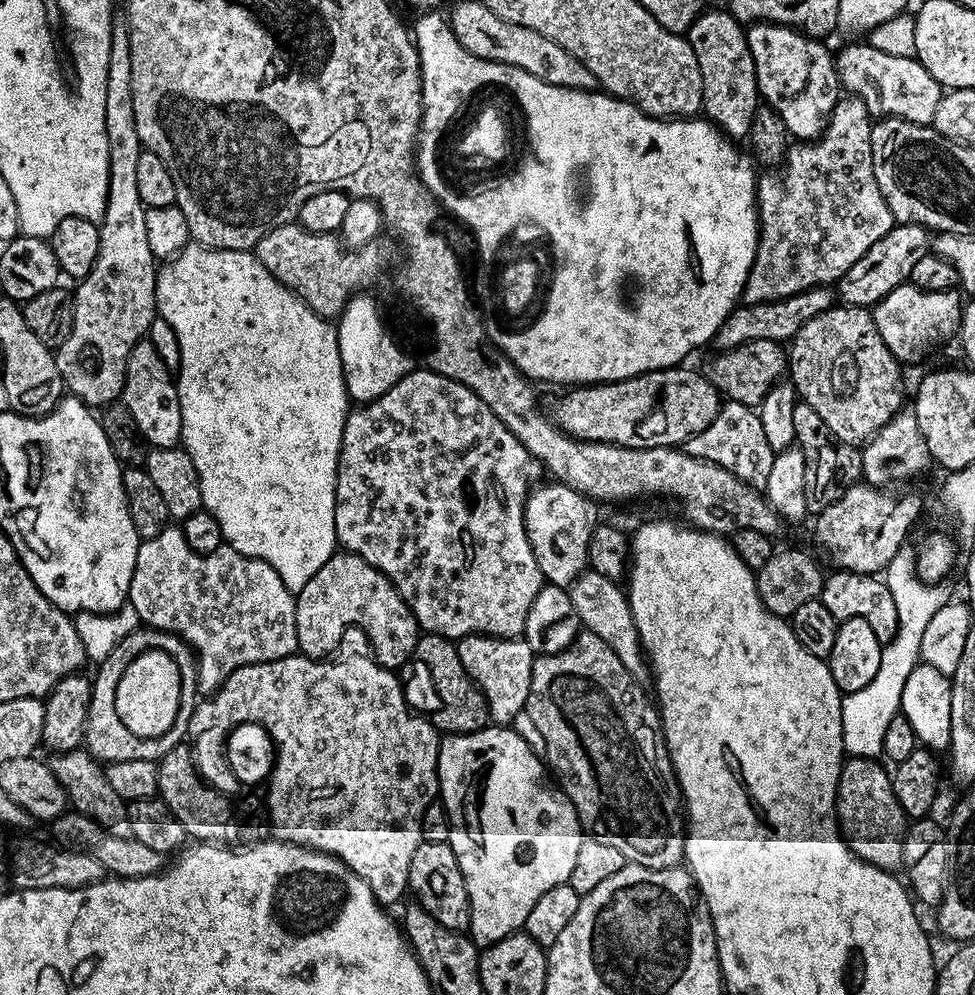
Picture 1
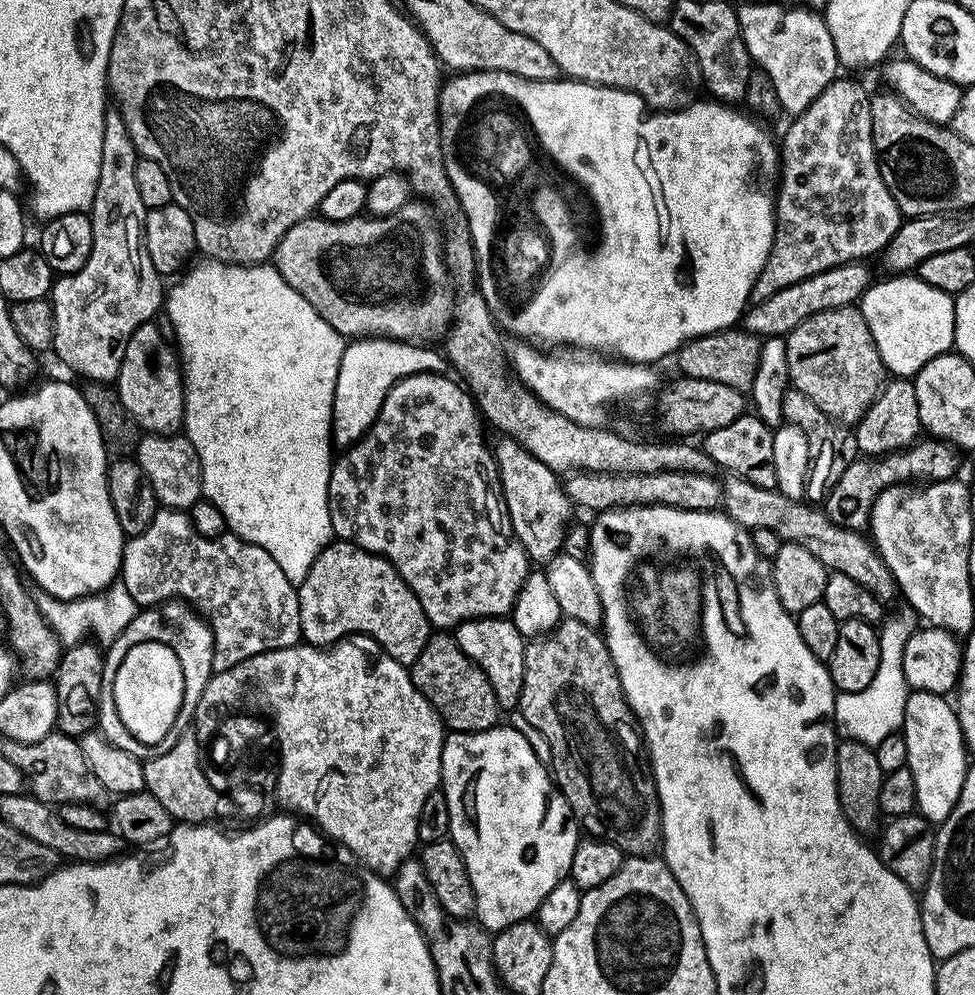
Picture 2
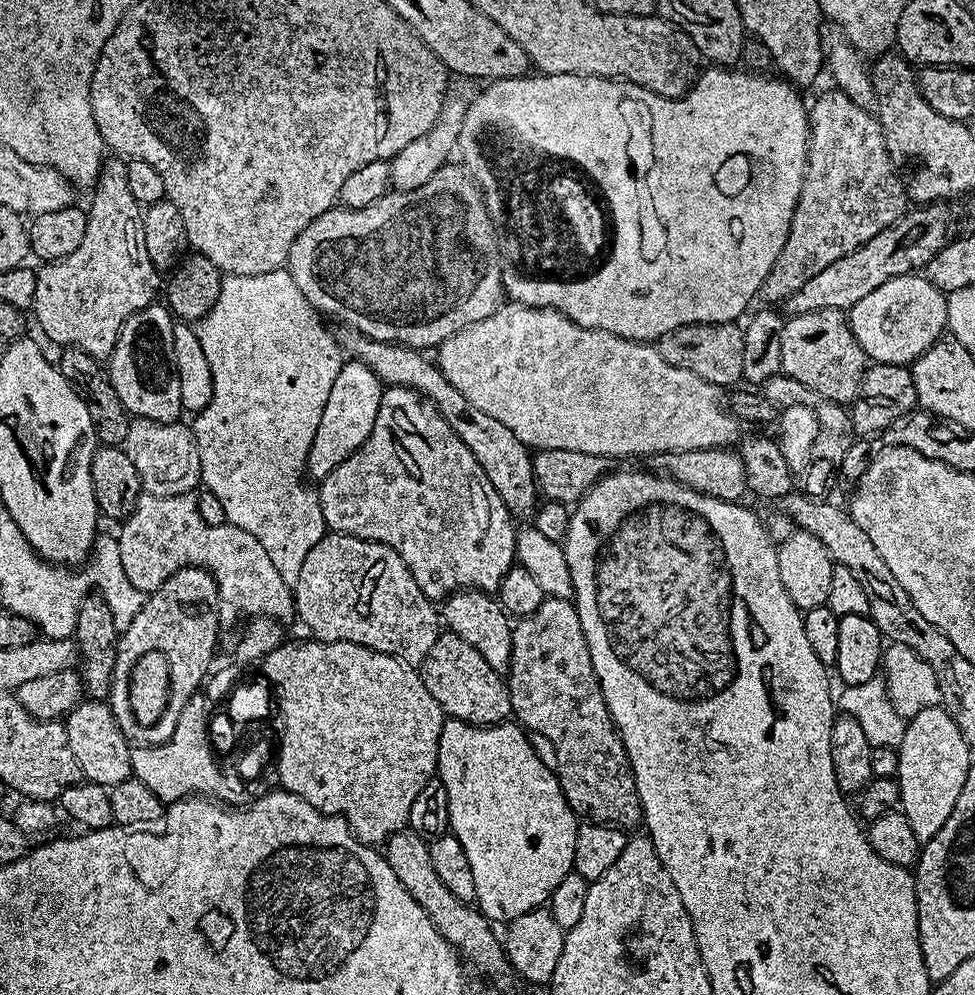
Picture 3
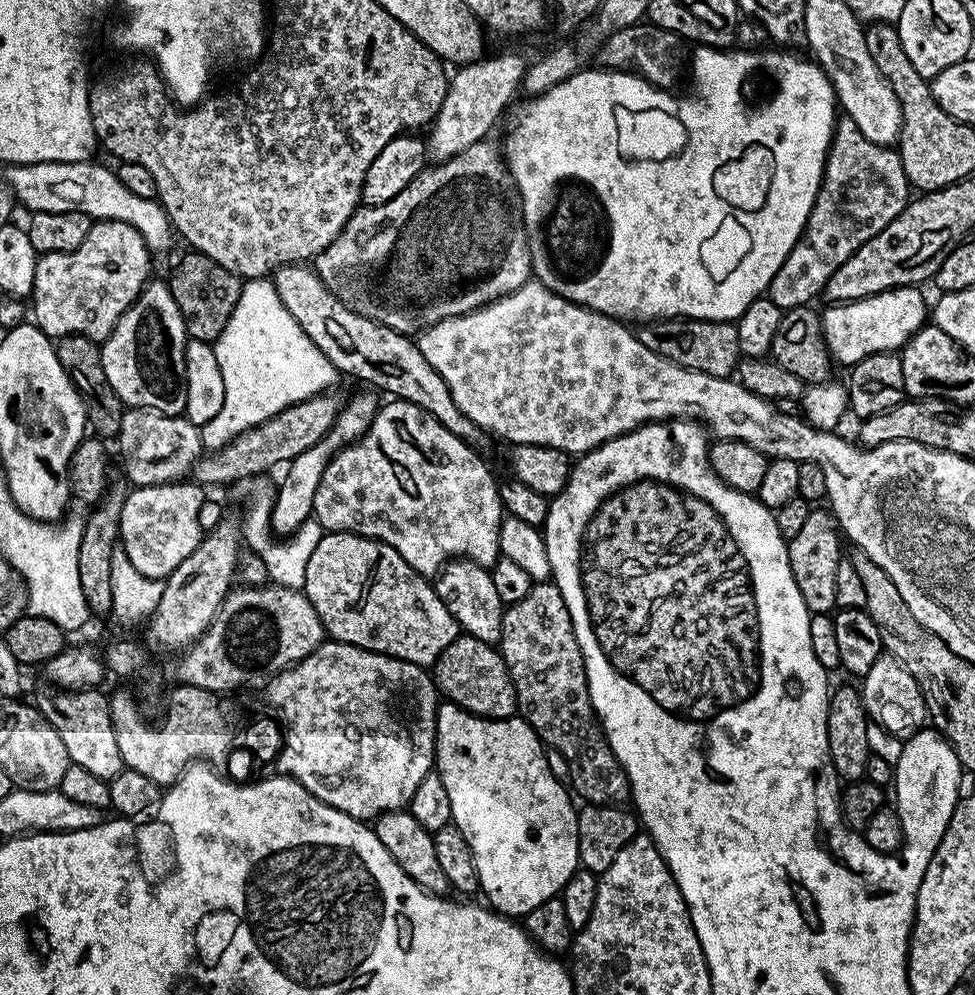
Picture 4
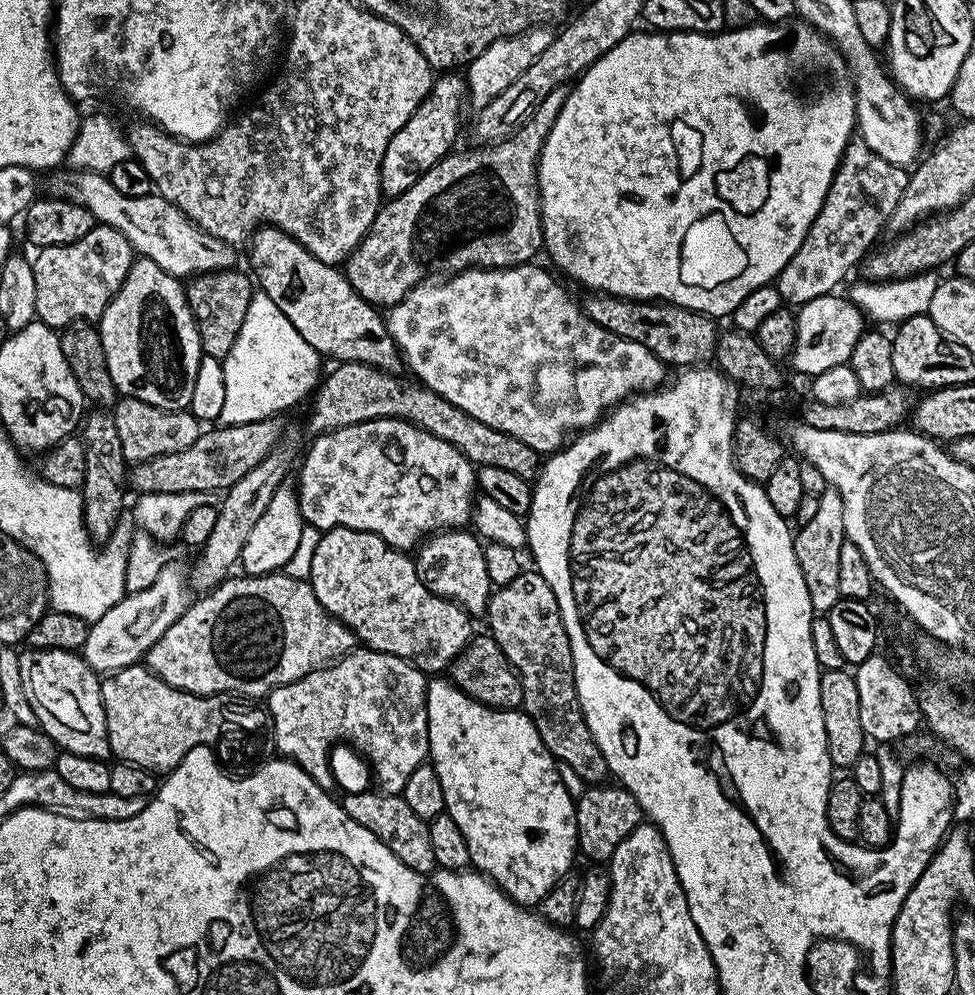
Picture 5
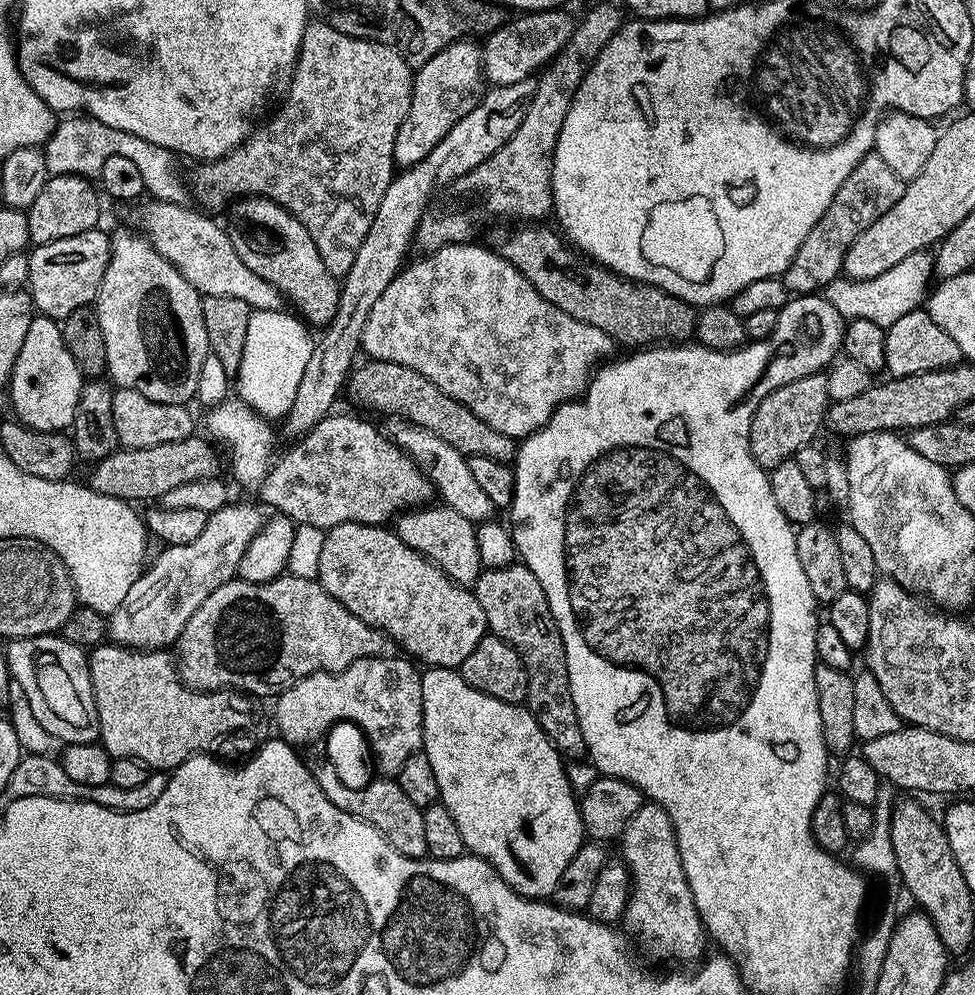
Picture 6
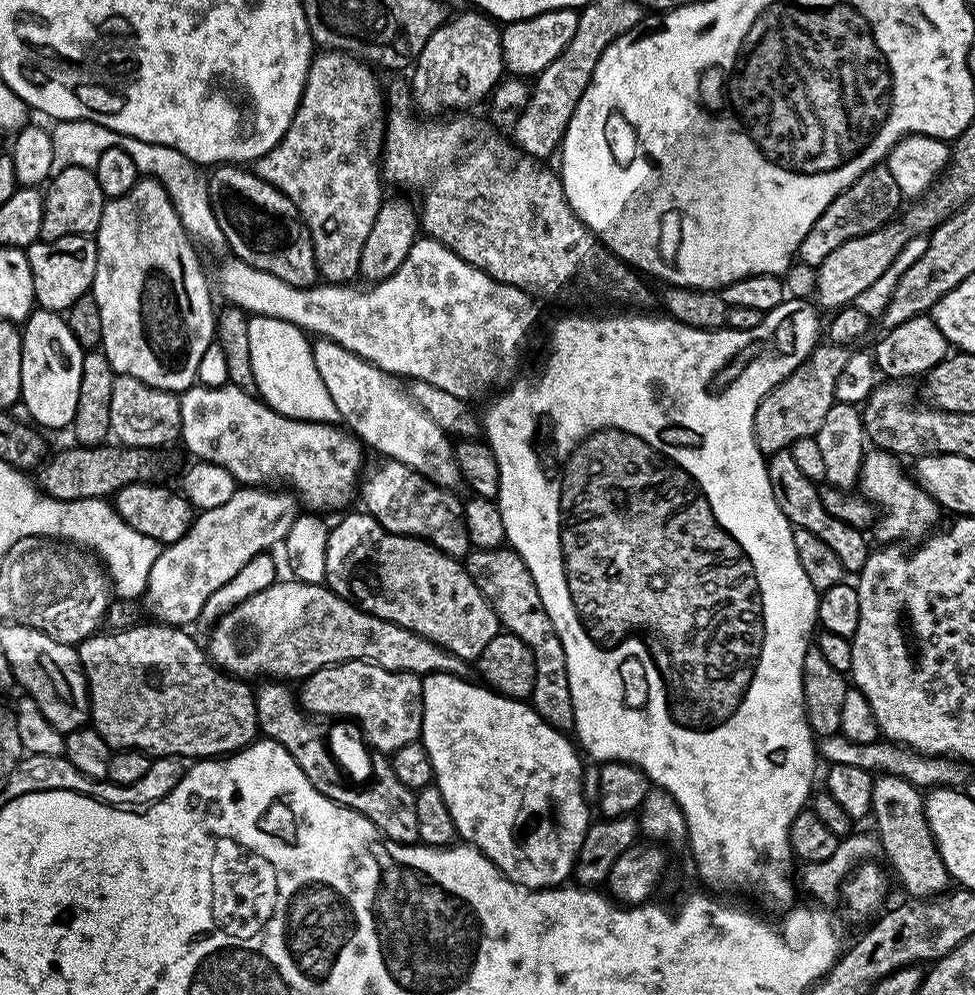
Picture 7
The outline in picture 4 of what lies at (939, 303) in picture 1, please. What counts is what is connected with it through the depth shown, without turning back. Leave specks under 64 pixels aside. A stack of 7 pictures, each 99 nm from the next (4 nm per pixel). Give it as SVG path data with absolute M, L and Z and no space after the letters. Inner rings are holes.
M919 287L892 288L888 292L879 292L873 296L867 296L861 300L852 300L849 304L832 304L825 312L822 312L822 323L824 325L824 341L828 343L828 352L832 355L837 365L845 364L851 366L862 362L870 354L879 352L896 352L903 349L908 339L918 329L925 327L927 318L930 316L930 304L924 301Z

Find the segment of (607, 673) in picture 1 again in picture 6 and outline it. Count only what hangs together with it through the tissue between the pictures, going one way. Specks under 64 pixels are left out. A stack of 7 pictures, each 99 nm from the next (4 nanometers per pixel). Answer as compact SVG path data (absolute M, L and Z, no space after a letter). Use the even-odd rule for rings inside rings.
M522 562L505 568L484 568L476 579L474 591L478 598L478 606L482 606L482 614L486 614L488 632L502 638L522 658L528 675L528 698L526 707L532 713L538 726L550 738L550 742L564 758L580 758L587 753L586 738L582 738L582 726L578 722L578 714L574 706L574 698L570 690L570 674L566 666L566 646L562 642L562 634L556 625L554 614L546 602L546 590L542 590L542 582L534 578L534 574Z

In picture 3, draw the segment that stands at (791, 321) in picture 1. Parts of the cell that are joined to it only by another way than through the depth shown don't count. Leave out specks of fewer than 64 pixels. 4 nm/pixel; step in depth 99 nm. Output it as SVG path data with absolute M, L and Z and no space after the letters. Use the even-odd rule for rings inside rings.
M937 202L916 206L905 211L892 227L882 230L877 236L870 238L868 244L863 244L858 250L838 258L838 262L826 266L826 270L814 274L814 278L809 278L806 286L800 287L797 292L790 294L790 298L784 300L783 311L788 316L797 316L798 314L810 314L810 310L851 310L855 304L862 302L862 298L866 298L866 294L874 294L874 290L878 290L878 286L882 286L882 282L890 282L890 278L910 276L917 270L923 270L930 262L930 258L934 258L934 254L938 254L938 250L942 250L942 246L950 239L948 227L952 224L952 216L944 208L947 207L943 203Z

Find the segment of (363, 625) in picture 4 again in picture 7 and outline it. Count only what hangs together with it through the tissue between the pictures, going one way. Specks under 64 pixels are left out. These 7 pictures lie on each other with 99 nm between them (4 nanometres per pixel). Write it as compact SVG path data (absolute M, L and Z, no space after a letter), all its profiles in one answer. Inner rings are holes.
M363 510L351 512L344 514L349 516L342 517L337 524L333 523L328 534L324 575L327 587L363 612L369 612L398 626L406 626L406 630L414 630L414 634L430 638L430 642L442 646L458 658L469 662L476 661L482 650L486 650L490 638L497 636L502 629L500 619L488 605L482 590L474 586L467 567L457 557L448 556L427 540L388 532L373 516Z

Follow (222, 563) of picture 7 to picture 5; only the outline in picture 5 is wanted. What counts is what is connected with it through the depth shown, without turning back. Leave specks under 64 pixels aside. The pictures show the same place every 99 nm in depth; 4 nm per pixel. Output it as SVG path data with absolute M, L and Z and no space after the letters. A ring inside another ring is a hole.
M175 562L169 563L157 576L152 586L141 592L129 592L122 597L102 618L91 621L86 642L82 649L84 661L98 674L111 674L141 663L147 657L150 646L180 620L180 615L190 603L190 576Z

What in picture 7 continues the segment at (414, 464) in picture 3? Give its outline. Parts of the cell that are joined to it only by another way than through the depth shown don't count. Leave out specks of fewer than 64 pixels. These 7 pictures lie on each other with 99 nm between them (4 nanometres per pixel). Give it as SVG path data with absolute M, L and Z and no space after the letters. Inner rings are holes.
M227 382L221 385L220 388L207 388L203 386L193 386L185 390L185 392L179 393L180 397L180 409L182 410L182 426L180 427L180 440L182 444L185 444L190 451L193 452L197 461L205 460L210 462L214 466L222 466L222 470L230 470L230 474L236 479L237 485L240 486L260 486L267 482L272 486L288 486L284 484L292 484L291 491L294 493L297 501L301 505L304 504L305 509L311 510L316 514L327 513L327 508L344 508L347 509L351 502L352 496L357 495L358 485L362 480L362 471L360 472L360 463L364 460L364 452L366 453L365 445L361 444L347 427L337 426L336 424L316 424L313 420L292 420L288 416L283 416L282 413L276 412L263 400L256 396L246 394L241 389L235 387L235 385Z

